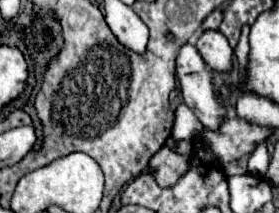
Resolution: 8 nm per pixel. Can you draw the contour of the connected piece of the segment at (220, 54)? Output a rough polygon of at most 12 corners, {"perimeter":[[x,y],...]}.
{"perimeter":[[205,31],[197,51],[209,69],[227,73],[233,49],[219,31]]}

